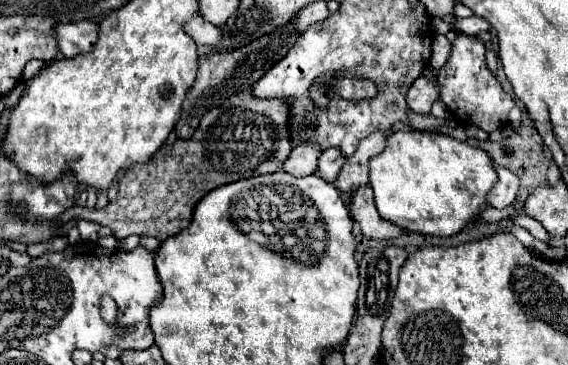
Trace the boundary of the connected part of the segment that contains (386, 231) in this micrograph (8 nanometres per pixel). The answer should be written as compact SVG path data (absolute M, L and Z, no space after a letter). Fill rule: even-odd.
M359 186L349 200L349 212L351 218L361 226L361 232L365 238L377 238L377 240L391 240L403 234L401 228L395 224L383 220L375 208L373 202L373 190L371 186Z

